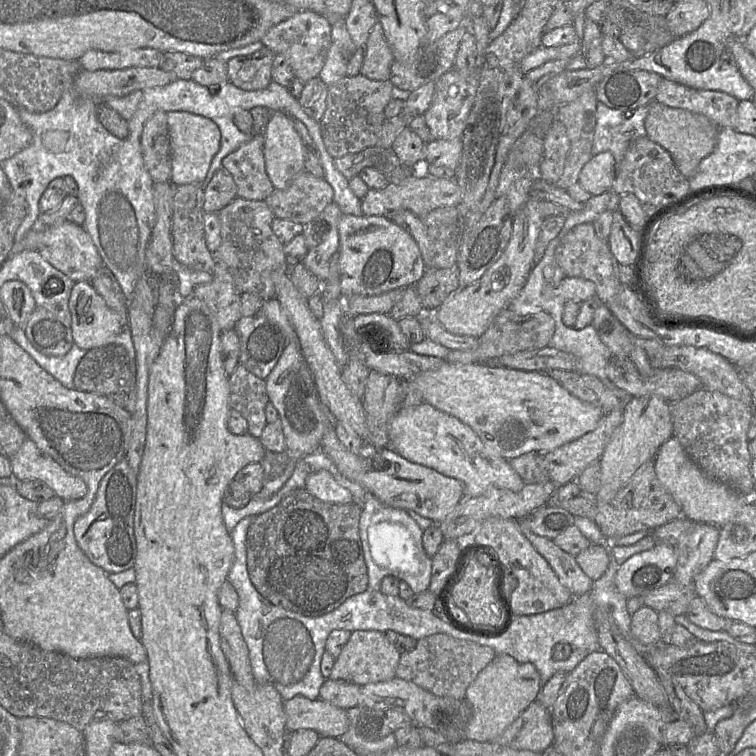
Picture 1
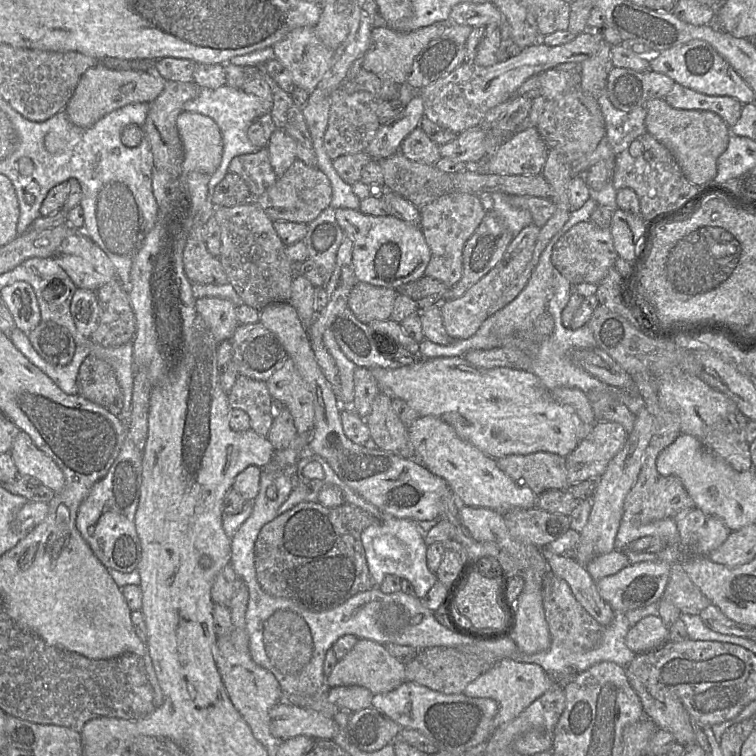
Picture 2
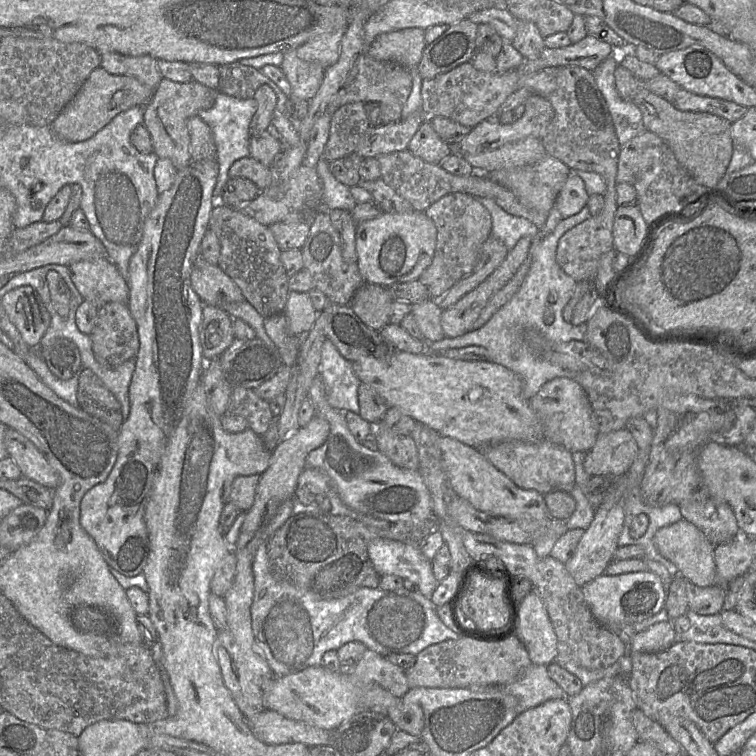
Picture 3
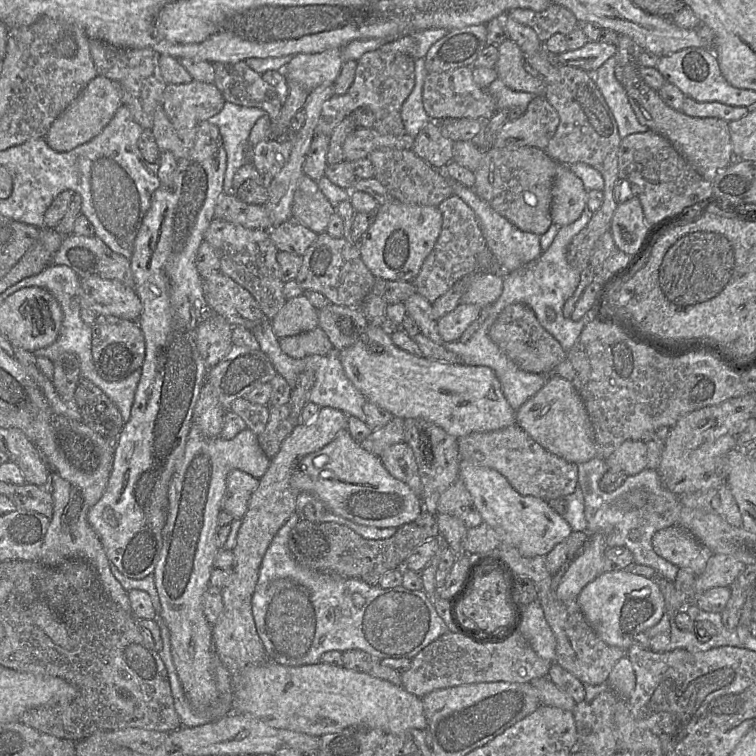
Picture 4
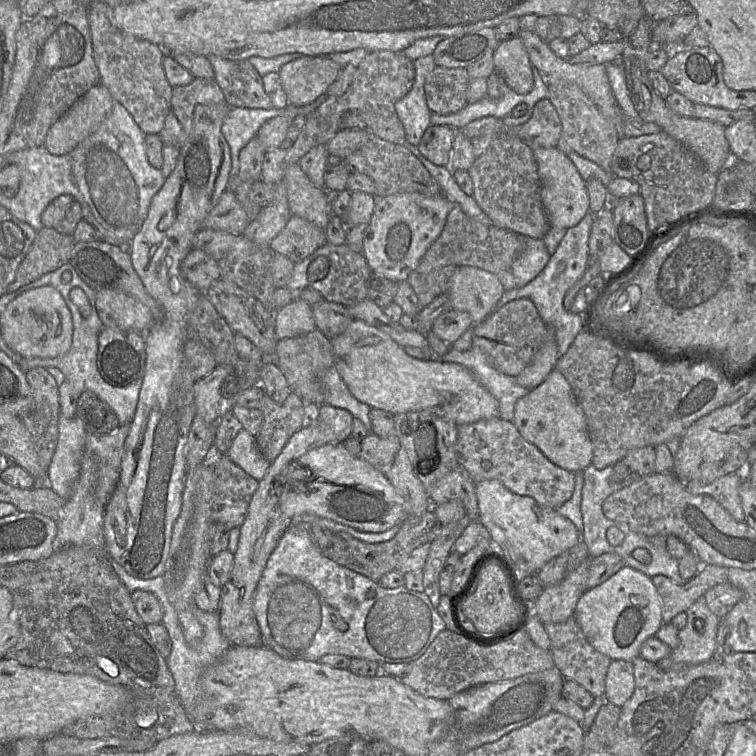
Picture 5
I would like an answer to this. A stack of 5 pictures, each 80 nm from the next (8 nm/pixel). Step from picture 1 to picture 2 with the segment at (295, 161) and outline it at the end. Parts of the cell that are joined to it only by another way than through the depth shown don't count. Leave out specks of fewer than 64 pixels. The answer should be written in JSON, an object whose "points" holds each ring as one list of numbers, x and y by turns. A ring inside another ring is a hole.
{"points":[[274,128,268,139,267,149,270,164,280,178,297,159,296,143,285,131]]}

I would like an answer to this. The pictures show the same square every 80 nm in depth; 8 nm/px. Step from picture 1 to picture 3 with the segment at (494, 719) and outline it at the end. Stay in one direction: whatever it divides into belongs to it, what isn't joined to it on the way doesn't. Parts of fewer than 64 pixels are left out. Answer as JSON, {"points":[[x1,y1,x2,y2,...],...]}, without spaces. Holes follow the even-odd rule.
{"points":[[532,664,515,681,502,687,517,699,519,712,552,699,566,699,567,694,547,673,547,665]]}

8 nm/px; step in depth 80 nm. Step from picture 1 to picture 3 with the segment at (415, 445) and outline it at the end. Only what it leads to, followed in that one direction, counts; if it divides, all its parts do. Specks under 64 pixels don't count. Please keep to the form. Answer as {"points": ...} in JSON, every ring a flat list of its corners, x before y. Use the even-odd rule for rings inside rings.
{"points":[[445,436,439,438,439,447,442,452,443,466,453,492,467,500,477,510,483,511,492,517,533,521,556,519,551,516,543,495,535,490,526,490,516,486,485,458,479,449]]}

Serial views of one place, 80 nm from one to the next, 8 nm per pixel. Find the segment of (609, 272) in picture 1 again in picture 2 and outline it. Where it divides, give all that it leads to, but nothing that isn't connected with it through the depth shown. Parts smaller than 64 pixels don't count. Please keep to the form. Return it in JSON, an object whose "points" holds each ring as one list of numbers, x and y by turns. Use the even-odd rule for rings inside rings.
{"points":[[592,221,579,222,571,227,555,244,551,261,554,267,572,284,599,285,609,269,615,265,618,254,614,248,610,228,600,228]]}

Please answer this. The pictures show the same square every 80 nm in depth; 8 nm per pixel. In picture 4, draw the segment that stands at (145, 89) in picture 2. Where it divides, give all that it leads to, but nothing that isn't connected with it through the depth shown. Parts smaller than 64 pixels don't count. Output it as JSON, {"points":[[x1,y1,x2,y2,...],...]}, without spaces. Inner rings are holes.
{"points":[[98,74,80,92,75,100,54,120,46,136,46,143,57,152,68,152,79,145,89,142,111,121,122,105,120,86]]}

